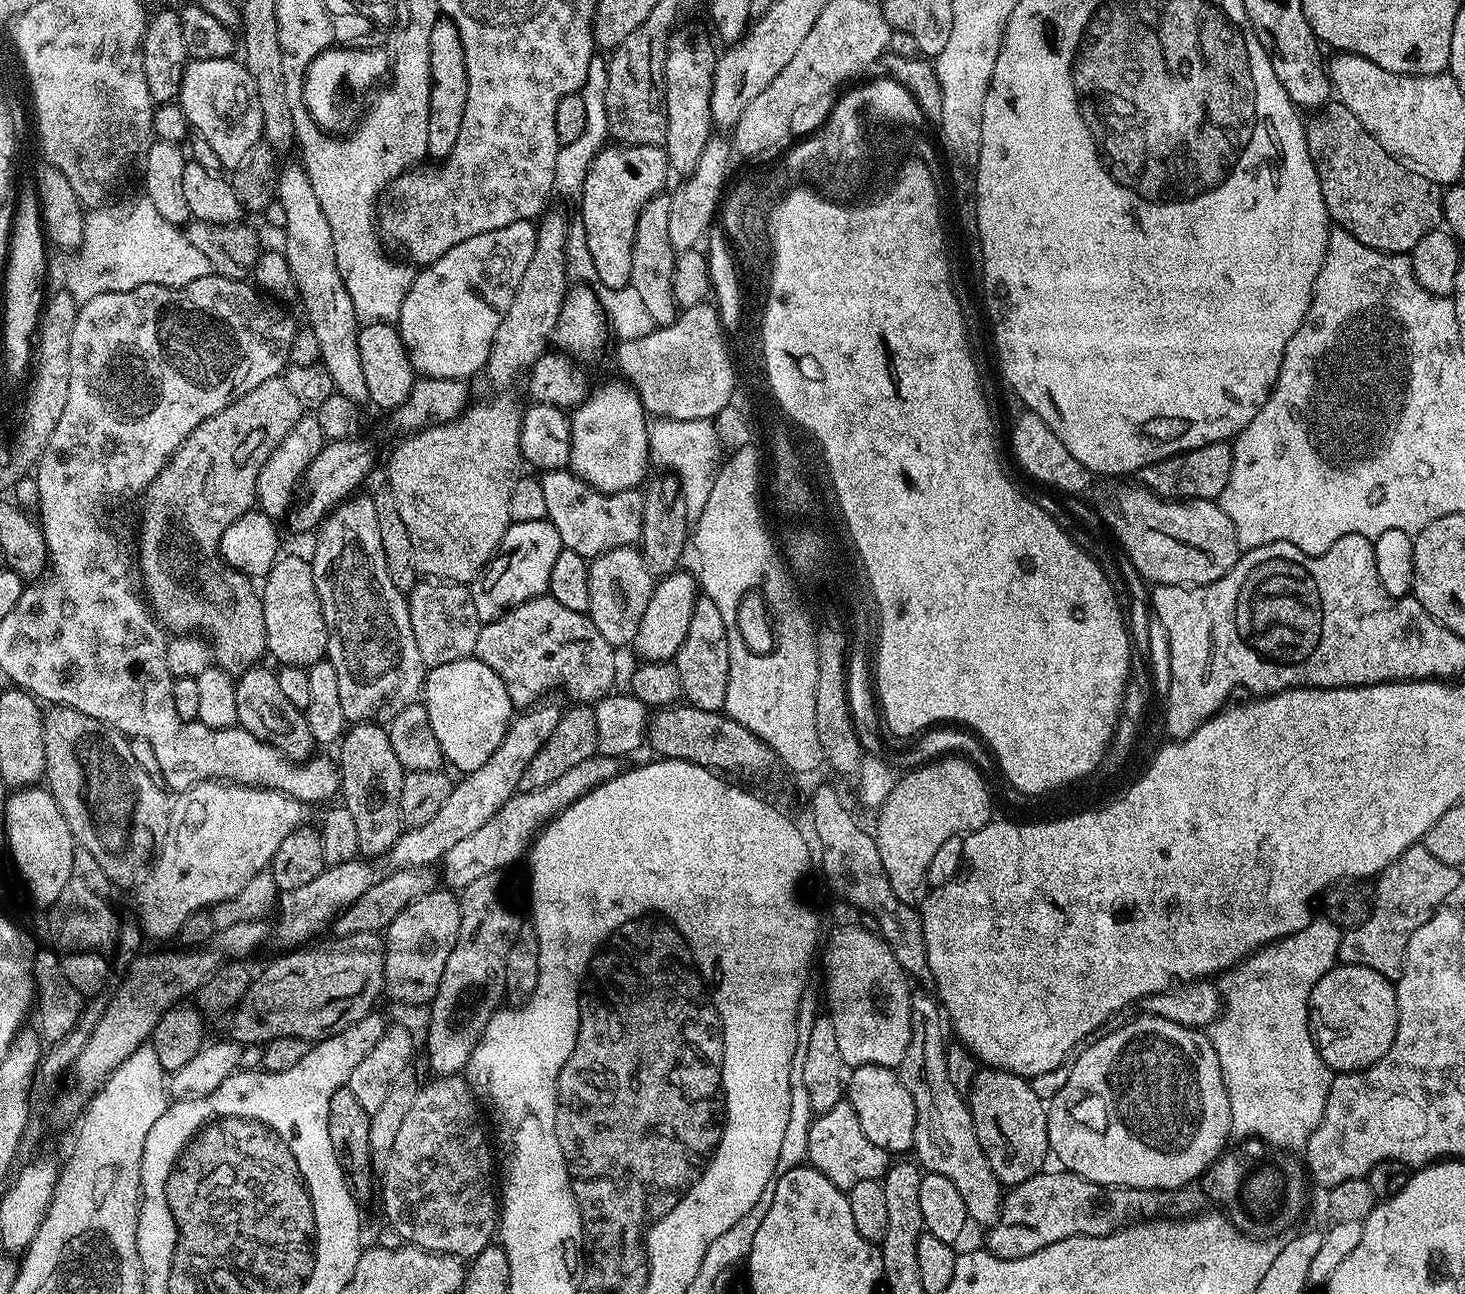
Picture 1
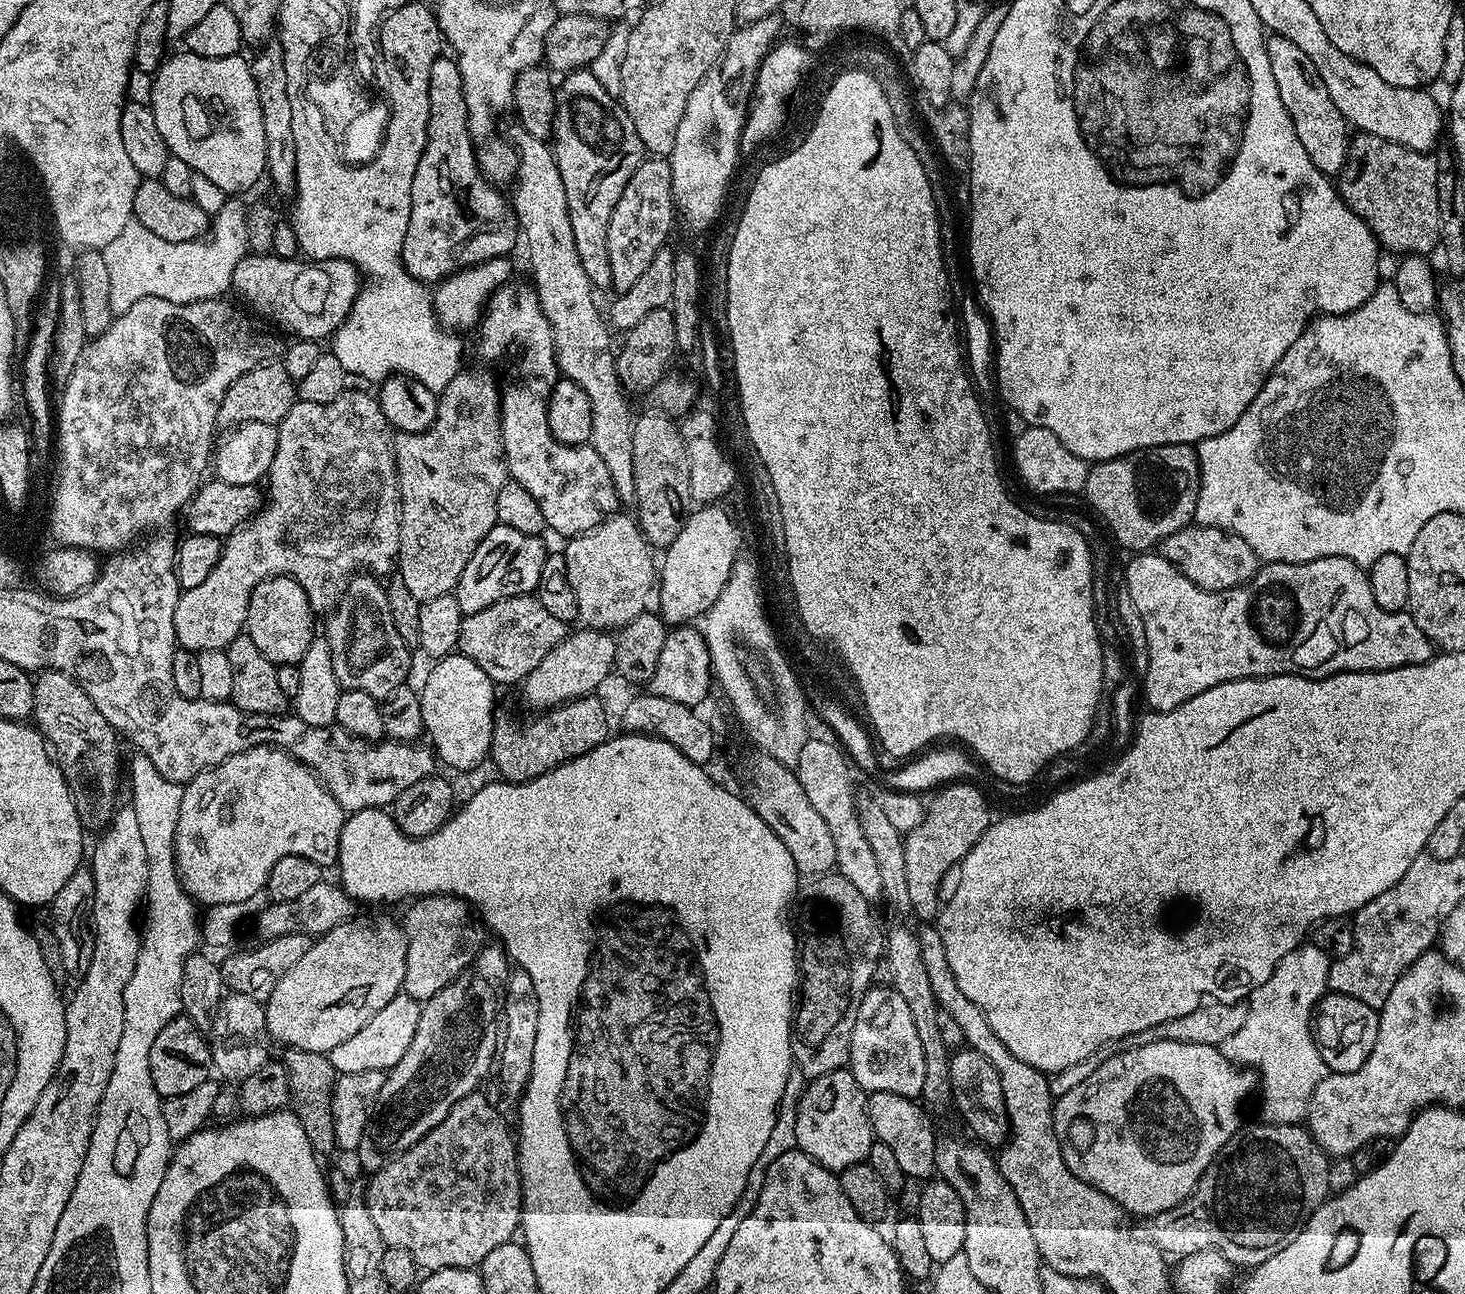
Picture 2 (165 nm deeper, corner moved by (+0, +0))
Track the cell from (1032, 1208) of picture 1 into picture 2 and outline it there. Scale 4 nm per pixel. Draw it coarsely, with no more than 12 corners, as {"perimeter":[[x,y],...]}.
{"perimeter":[[1303,1123],[1222,1146],[1151,1217],[1165,1257],[1251,1270],[1329,1199],[1330,1157]]}

